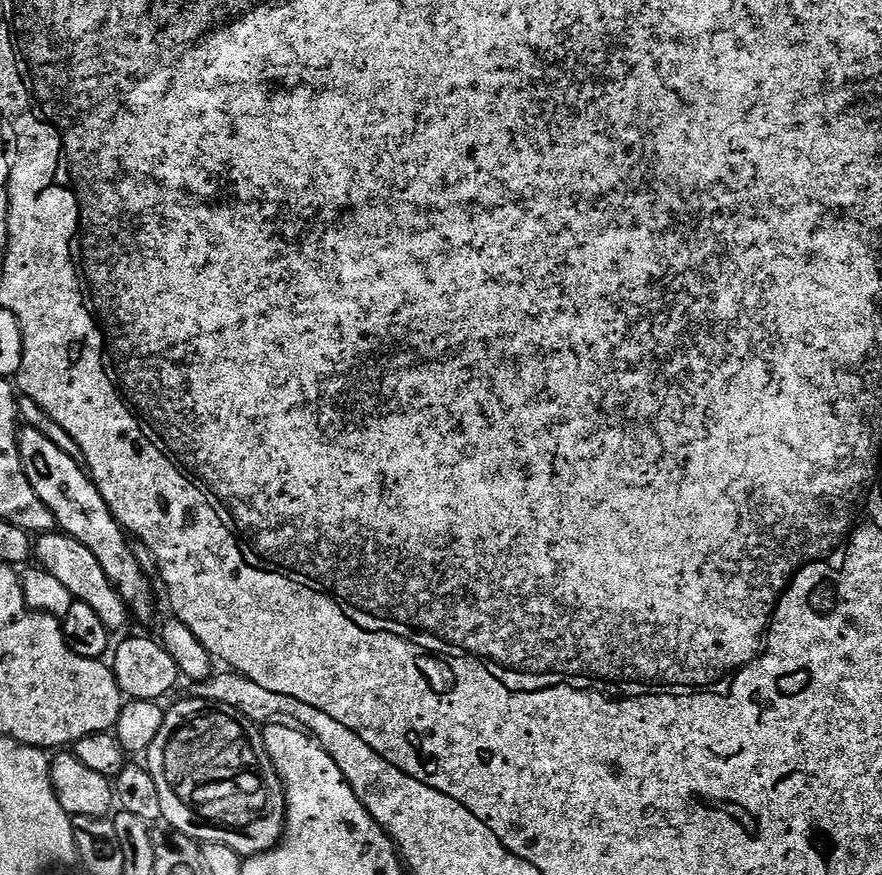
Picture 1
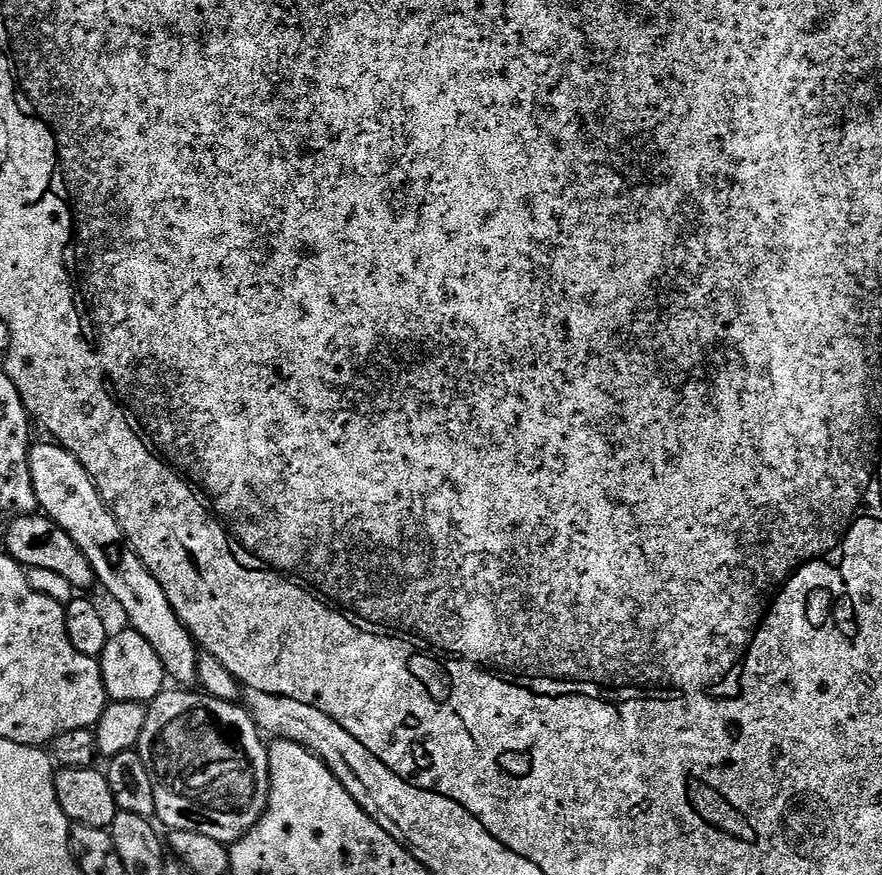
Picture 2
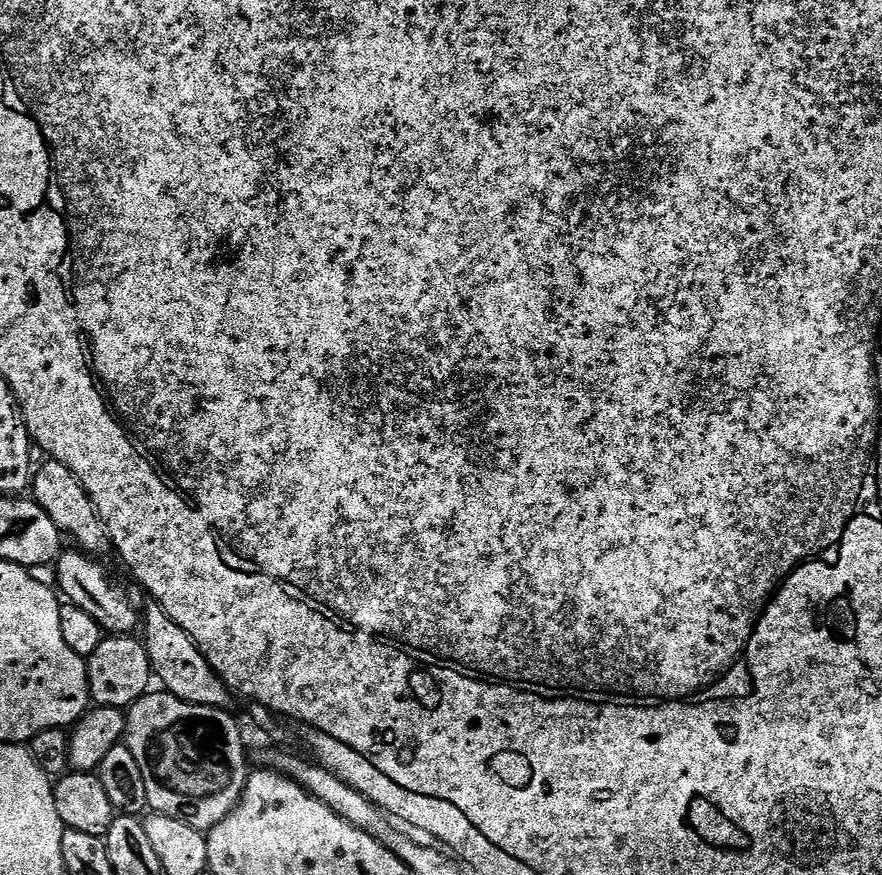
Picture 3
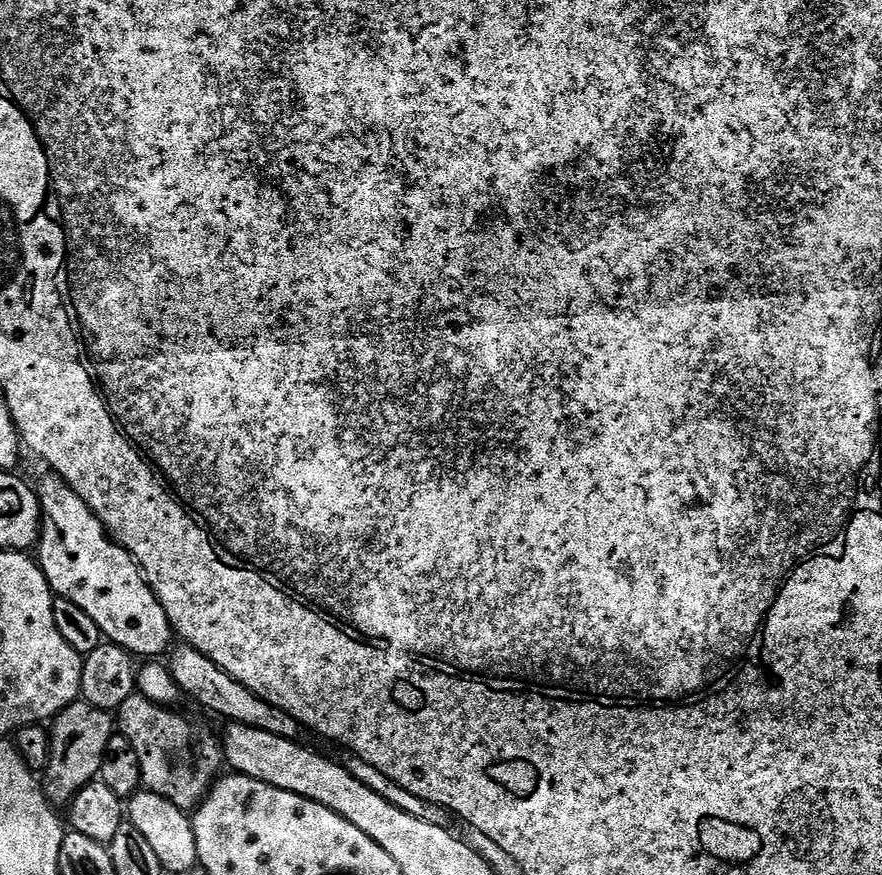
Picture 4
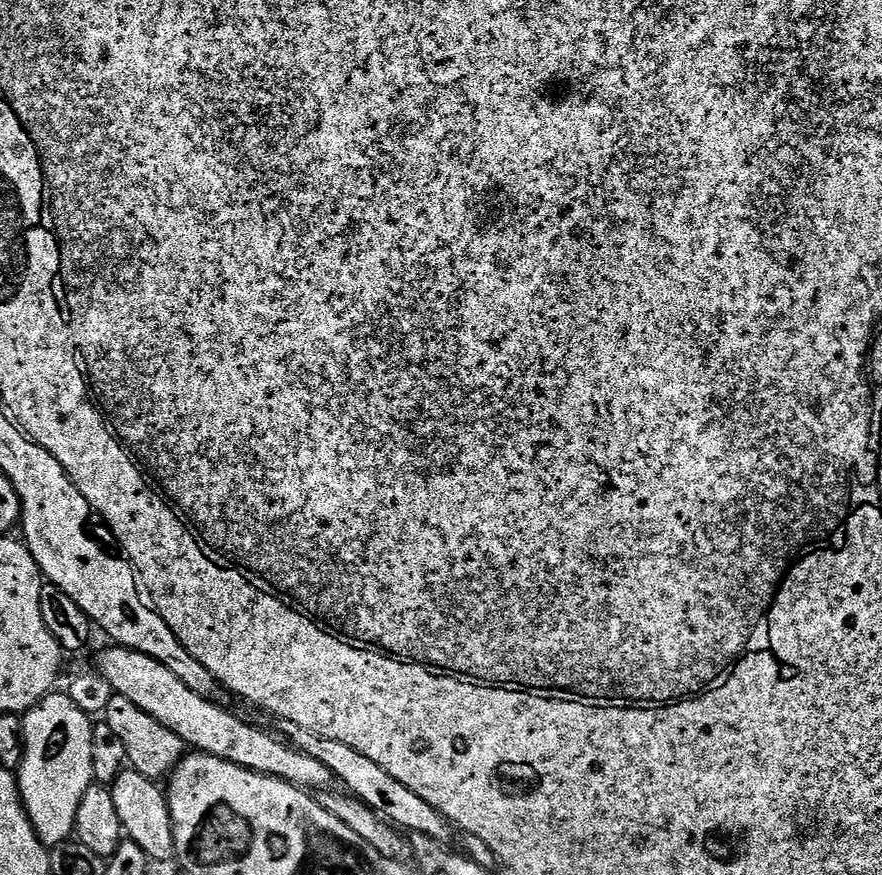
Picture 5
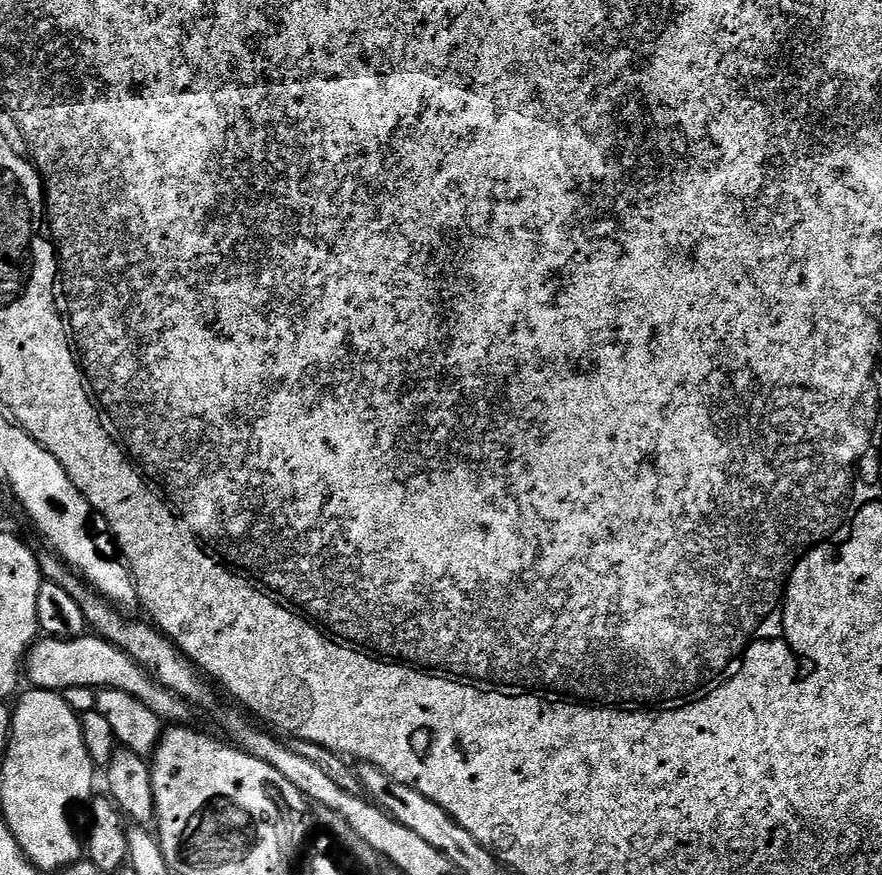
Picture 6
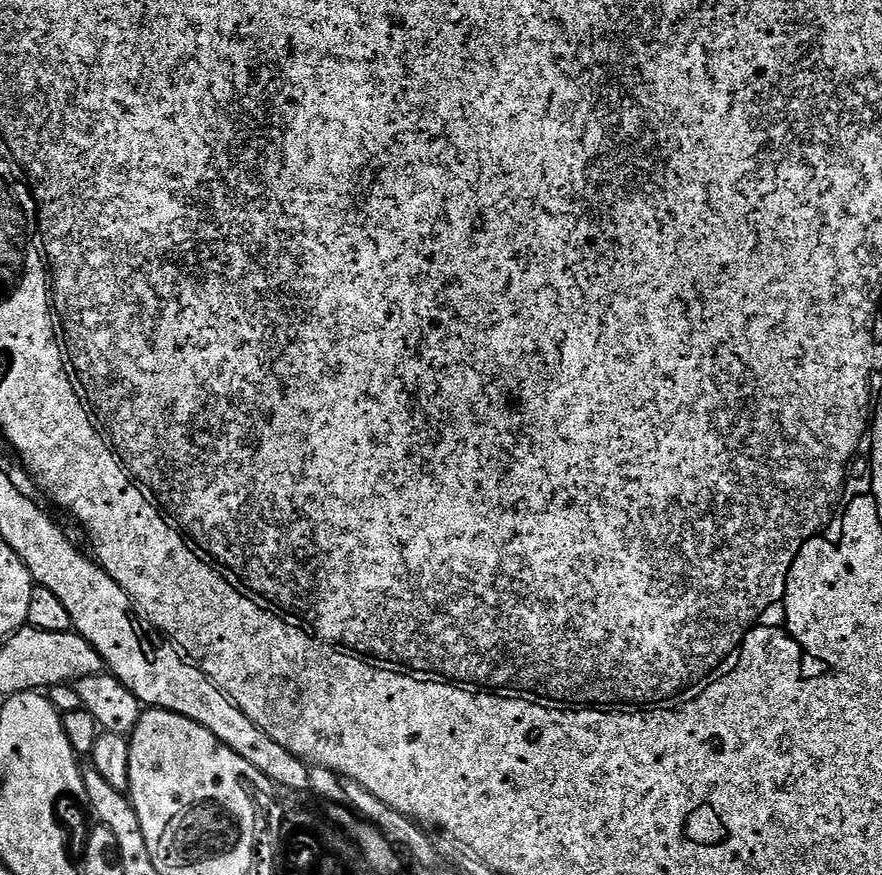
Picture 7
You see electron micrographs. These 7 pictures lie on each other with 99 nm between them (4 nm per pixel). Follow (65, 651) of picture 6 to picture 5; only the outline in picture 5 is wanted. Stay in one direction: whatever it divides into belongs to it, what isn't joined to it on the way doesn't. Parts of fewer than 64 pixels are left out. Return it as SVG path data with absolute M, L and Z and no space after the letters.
M108 646L108 649L97 658L96 664L95 667L99 674L104 676L115 695L130 698L130 702L134 702L134 706L138 706L138 710L142 710L146 714L150 714L150 718L162 722L162 726L166 726L166 730L174 730L174 734L178 734L178 738L182 738L182 742L189 749L204 752L214 758L222 758L234 766L242 766L246 770L257 772L263 776L273 776L284 780L287 784L295 784L301 790L314 790L312 788L328 790L331 789L328 787L334 784L332 772L326 770L326 766L322 766L322 762L318 762L318 758L310 758L305 752L299 752L281 739L279 735L271 736L270 733L263 732L265 729L253 724L251 719L244 717L243 720L242 717L235 716L235 711L202 698L202 694L194 694L194 690L190 690L190 686L186 686L186 682L182 682L182 678L178 678L178 674L174 674L174 670L170 670L162 662L150 658L150 654L142 654L133 648Z

